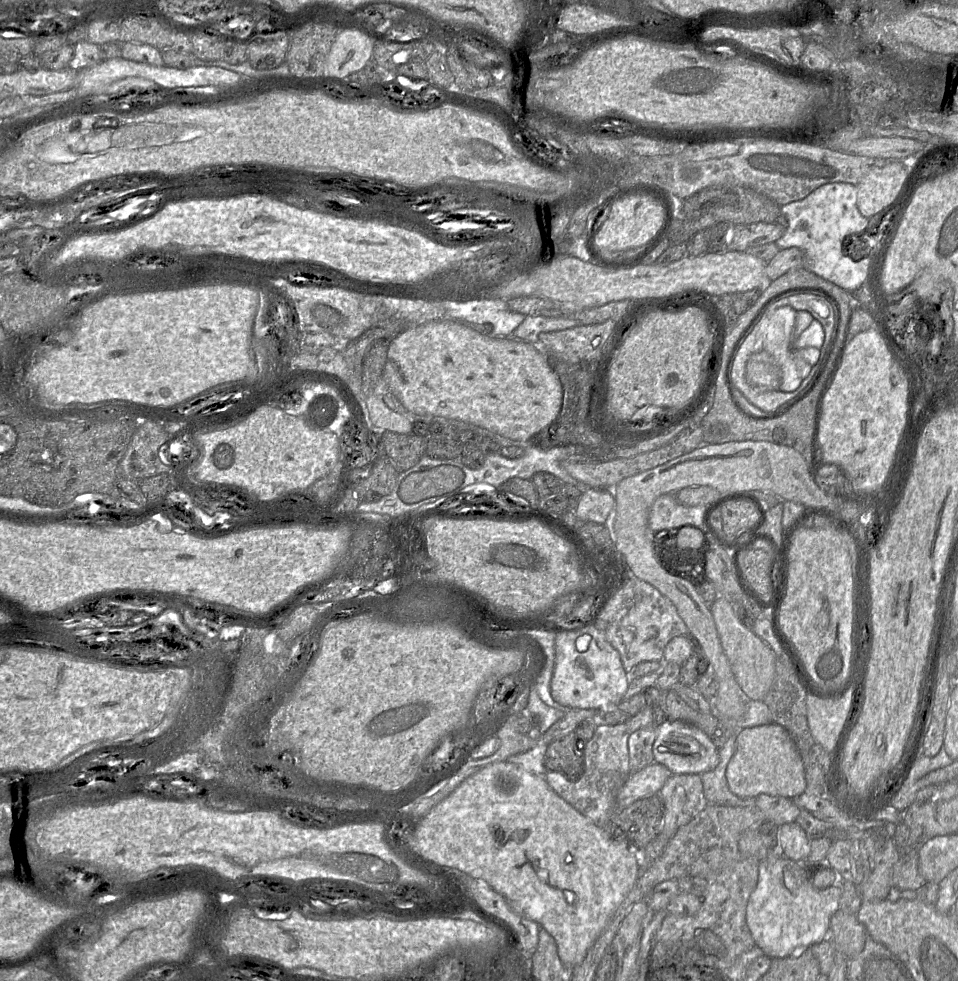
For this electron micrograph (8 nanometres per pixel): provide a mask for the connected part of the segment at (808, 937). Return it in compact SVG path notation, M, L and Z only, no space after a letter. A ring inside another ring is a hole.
M770 849L768 856L759 862L757 885L746 907L746 923L755 945L771 959L799 956L810 946L824 939L832 940L830 921L840 908L843 880L839 878L837 885L818 889L805 875L809 865L807 862L796 862L776 856Z

